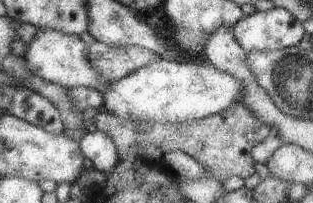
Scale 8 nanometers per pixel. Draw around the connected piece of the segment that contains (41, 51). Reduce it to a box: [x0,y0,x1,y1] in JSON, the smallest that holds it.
[23,29,110,93]

